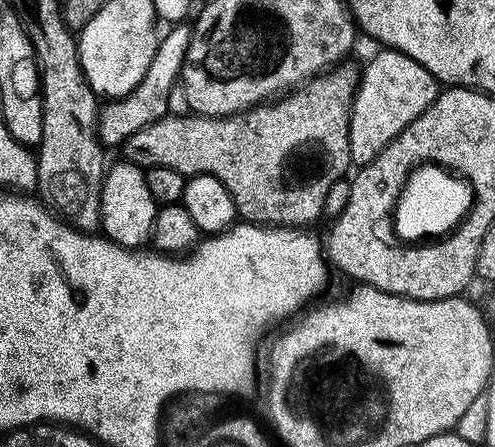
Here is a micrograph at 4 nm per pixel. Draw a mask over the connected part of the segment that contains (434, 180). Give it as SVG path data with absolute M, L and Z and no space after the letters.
M420 165L412 172L394 206L395 230L407 242L415 242L411 240L419 240L425 236L439 238L448 235L462 223L473 200L472 188L461 176L442 165Z

